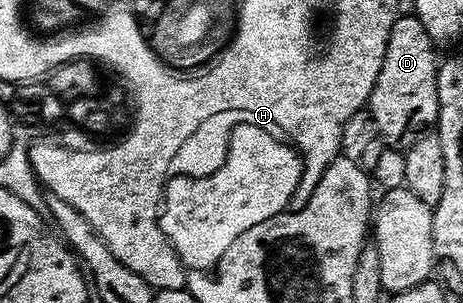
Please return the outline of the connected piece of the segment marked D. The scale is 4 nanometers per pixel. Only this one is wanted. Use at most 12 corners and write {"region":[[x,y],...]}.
{"region":[[396,16],[369,110],[406,151],[439,120],[437,46]]}

